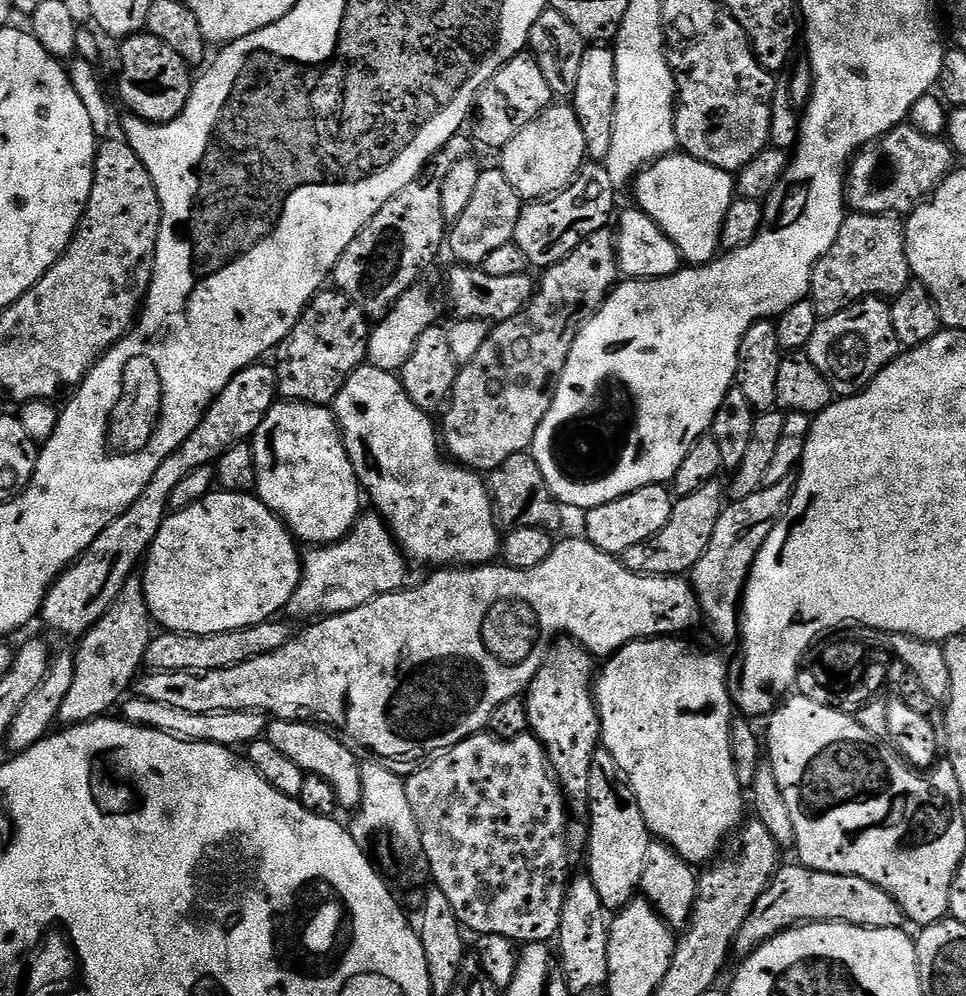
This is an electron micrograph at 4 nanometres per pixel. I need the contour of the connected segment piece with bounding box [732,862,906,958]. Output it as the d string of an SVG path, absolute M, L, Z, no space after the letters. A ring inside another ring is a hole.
M799 862L787 864L776 869L776 875L766 890L762 890L758 902L754 902L750 918L742 922L742 930L738 930L736 941L732 944L737 957L748 956L768 940L773 940L779 932L787 932L801 924L849 924L859 928L905 927L906 917L902 906L890 894L886 894L882 886L874 886L874 882L866 882L866 878L858 878L854 874L830 874L807 868Z

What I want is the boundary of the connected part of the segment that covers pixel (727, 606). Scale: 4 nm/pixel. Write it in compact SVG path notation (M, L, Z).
M786 479L774 482L774 486L759 488L750 494L750 498L732 500L718 518L718 526L714 526L714 538L710 538L706 554L702 554L692 567L690 579L700 604L703 623L708 623L709 630L724 644L737 643L744 587L766 538L770 538L770 530L774 530L777 522L784 518L793 487L793 481Z

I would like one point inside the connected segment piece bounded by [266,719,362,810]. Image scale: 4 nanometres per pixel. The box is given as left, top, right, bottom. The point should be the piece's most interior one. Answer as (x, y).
(311, 745)

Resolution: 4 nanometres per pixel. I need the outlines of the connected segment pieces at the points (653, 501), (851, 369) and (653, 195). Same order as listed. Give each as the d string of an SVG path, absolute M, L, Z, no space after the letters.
M651 484L642 490L634 490L614 502L587 509L583 513L583 535L598 550L622 554L630 550L630 546L638 546L638 542L646 542L646 538L658 534L670 518L673 503L673 493L663 484Z
M868 296L833 316L823 317L806 349L810 362L818 366L837 397L861 392L902 351L894 334L892 306L887 299Z
M673 154L648 165L637 175L635 207L654 218L658 226L678 246L689 265L709 264L721 251L720 235L734 199L733 173L710 166L693 156Z

